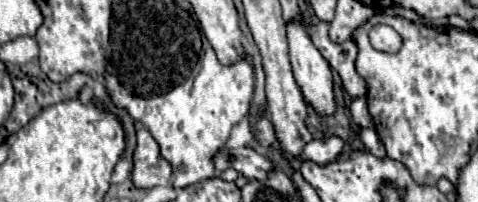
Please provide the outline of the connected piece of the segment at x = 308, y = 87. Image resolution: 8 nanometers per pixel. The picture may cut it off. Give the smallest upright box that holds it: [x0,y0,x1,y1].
[286,18,336,116]

